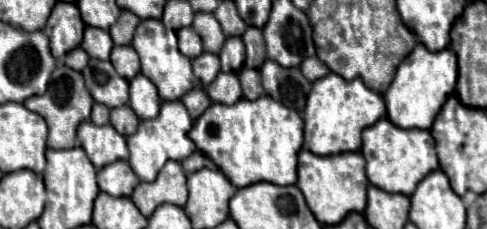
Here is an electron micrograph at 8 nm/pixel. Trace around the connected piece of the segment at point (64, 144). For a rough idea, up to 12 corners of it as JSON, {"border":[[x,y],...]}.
{"border":[[63,63],[45,95],[25,107],[39,113],[51,149],[77,145],[93,97],[83,75]]}

